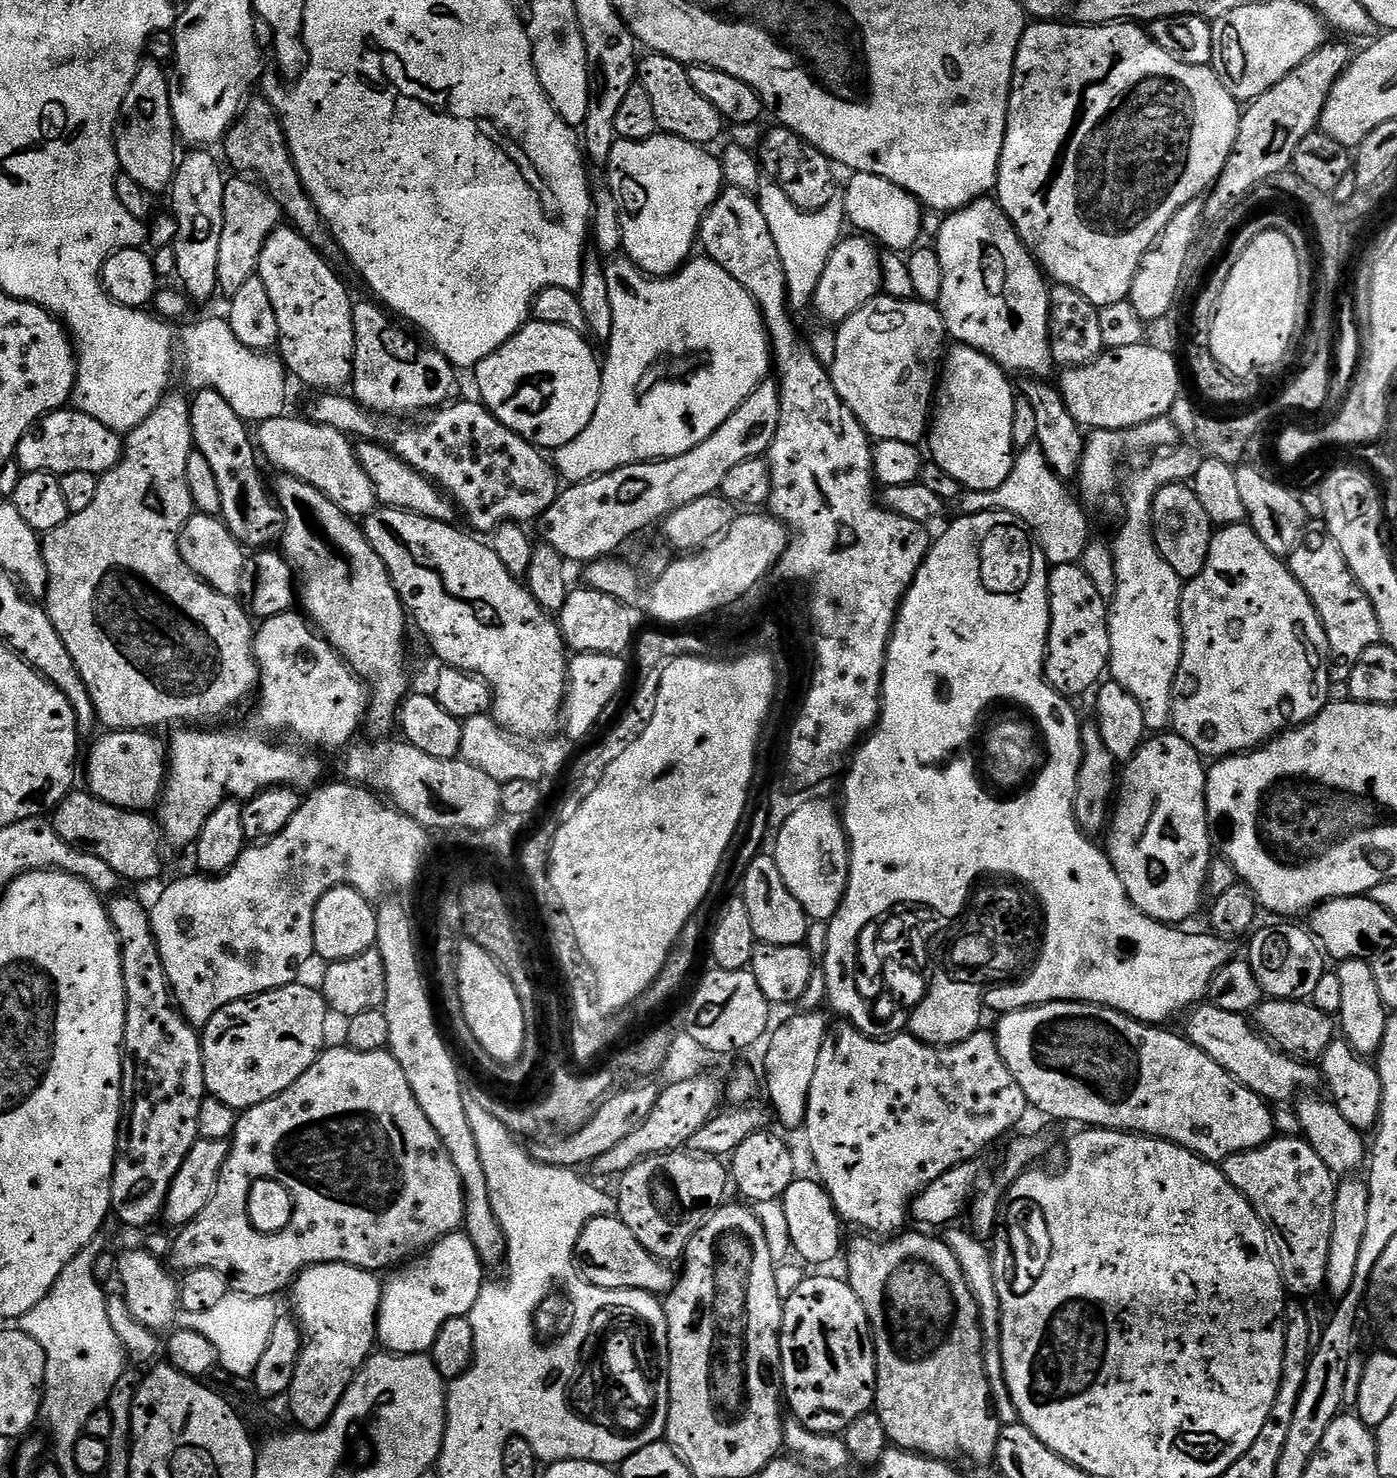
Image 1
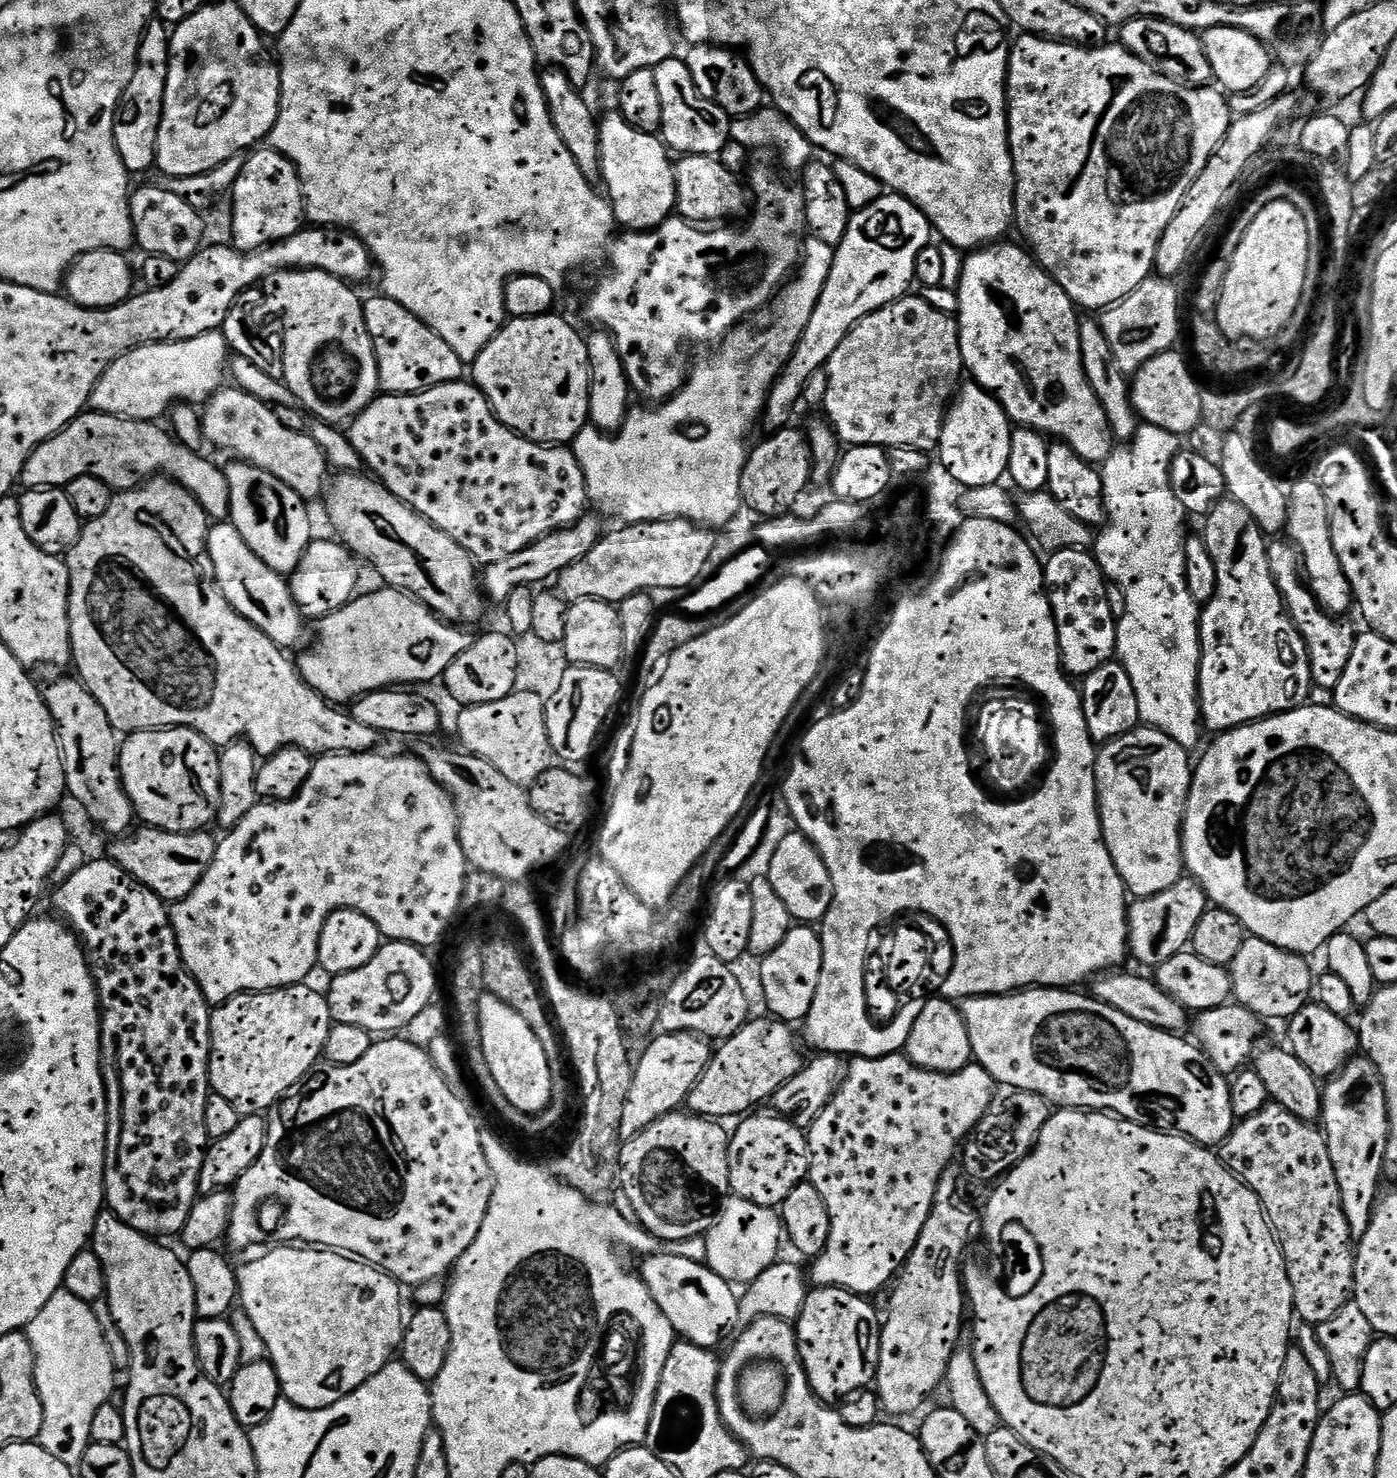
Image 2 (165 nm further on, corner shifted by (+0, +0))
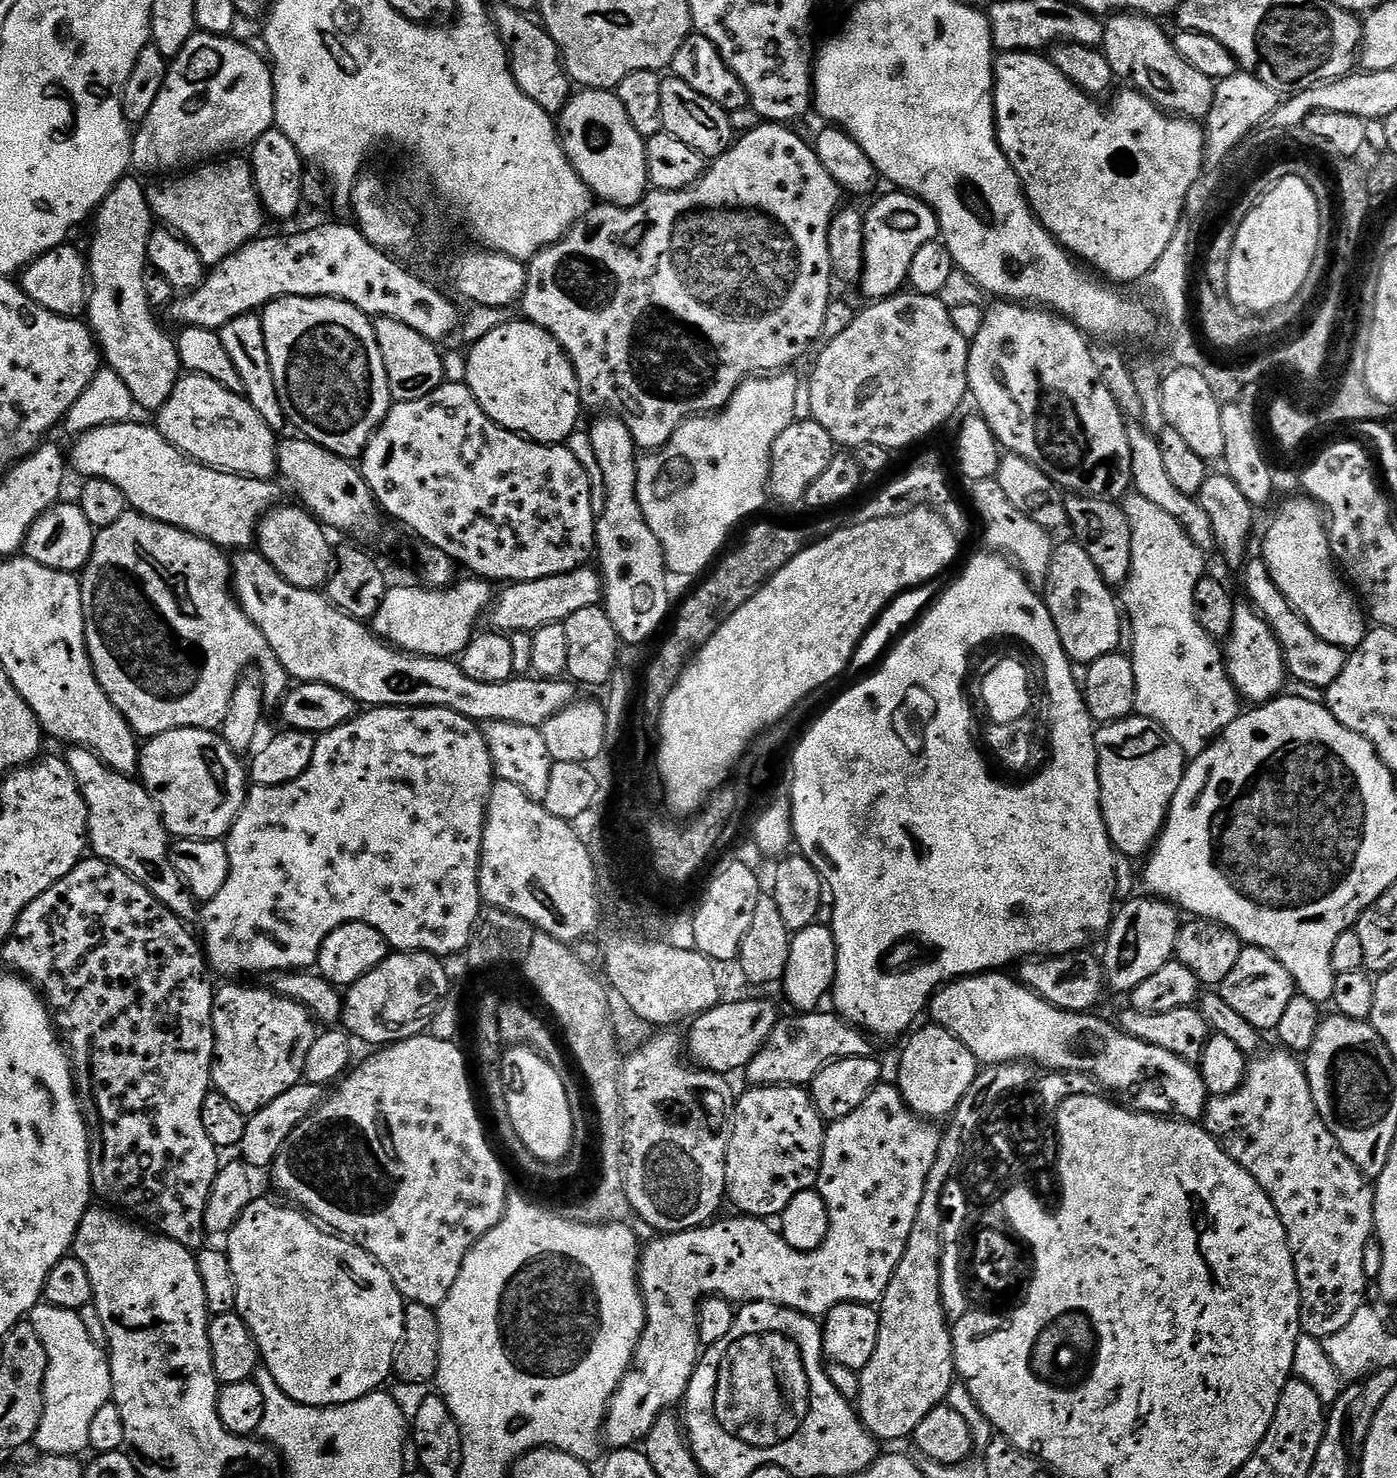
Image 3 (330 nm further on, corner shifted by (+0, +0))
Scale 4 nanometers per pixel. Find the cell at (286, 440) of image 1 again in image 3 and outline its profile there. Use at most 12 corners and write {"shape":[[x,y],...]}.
{"shape":[[184,374],[154,424],[207,468],[272,480],[277,433],[241,393]]}

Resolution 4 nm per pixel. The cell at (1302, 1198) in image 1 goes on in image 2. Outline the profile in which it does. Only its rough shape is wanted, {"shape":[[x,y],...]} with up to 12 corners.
{"shape":[[1270,1102],[1220,1161],[1254,1190],[1295,1315],[1353,1299],[1350,1234],[1328,1139]]}

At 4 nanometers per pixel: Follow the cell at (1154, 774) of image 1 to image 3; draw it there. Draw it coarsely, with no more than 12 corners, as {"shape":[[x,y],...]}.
{"shape":[[1160,724],[1096,728],[1100,809],[1121,857],[1160,837],[1186,767]]}

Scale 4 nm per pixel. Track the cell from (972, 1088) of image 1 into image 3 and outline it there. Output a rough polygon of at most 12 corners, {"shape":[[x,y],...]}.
{"shape":[[881,1082],[825,1127],[818,1250],[732,1214],[645,1243],[644,1329],[602,1433],[683,1401],[705,1298],[879,1305],[939,1123]]}

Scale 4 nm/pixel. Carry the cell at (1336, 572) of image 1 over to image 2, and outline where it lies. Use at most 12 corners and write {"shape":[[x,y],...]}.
{"shape":[[1269,539],[1268,565],[1306,642],[1313,685],[1335,690],[1358,628],[1320,604],[1296,544]]}

